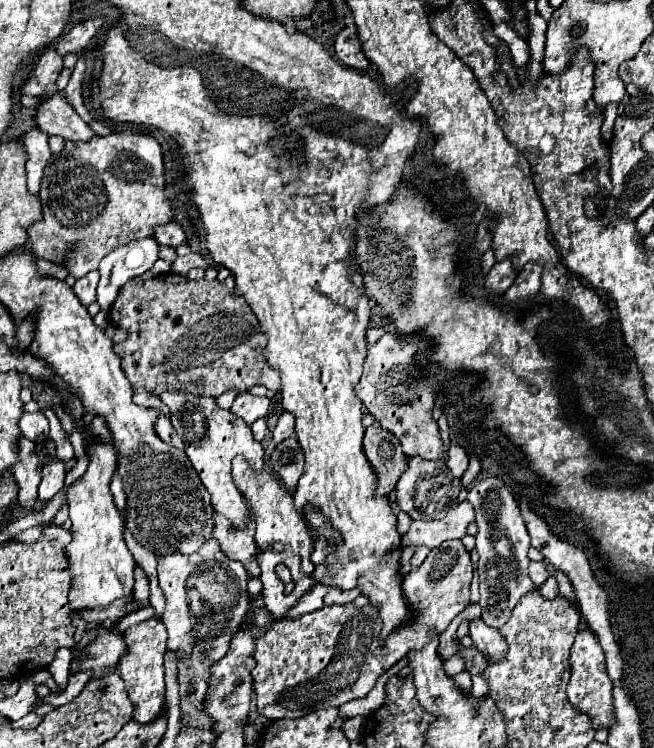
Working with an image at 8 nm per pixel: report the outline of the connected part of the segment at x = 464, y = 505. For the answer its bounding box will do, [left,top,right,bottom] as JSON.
[401,500,475,548]

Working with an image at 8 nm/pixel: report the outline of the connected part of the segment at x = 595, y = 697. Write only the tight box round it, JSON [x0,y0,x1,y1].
[567,628,611,728]

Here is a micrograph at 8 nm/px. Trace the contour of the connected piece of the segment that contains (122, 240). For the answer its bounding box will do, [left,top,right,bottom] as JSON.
[29,132,173,280]

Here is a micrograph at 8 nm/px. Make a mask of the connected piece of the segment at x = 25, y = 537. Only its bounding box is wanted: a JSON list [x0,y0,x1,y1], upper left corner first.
[17,526,43,544]

